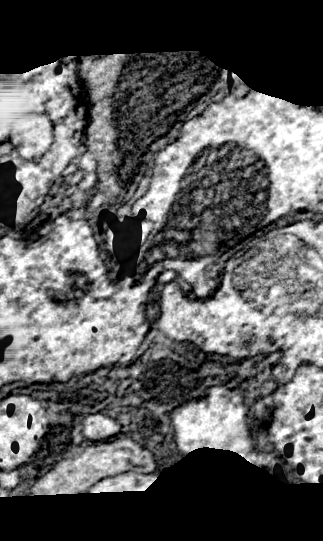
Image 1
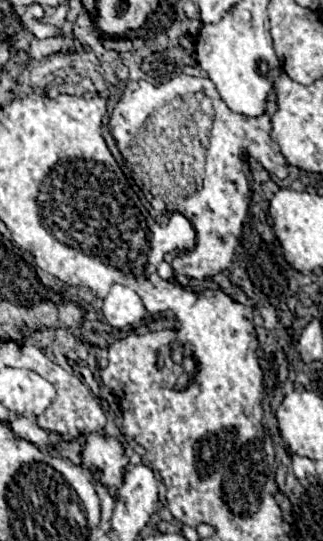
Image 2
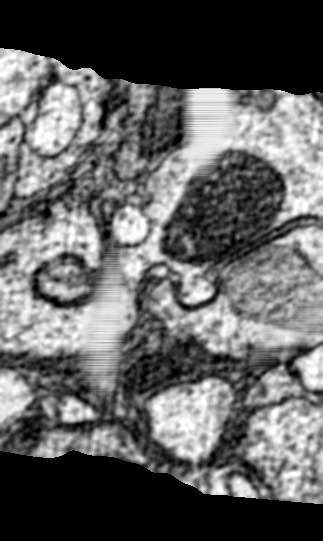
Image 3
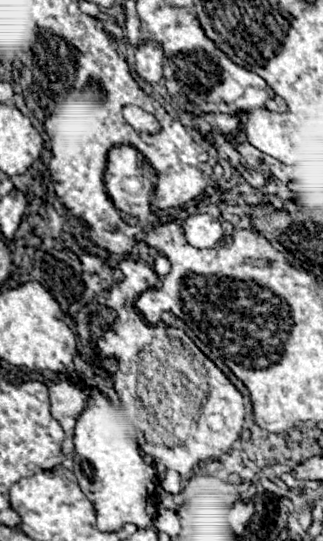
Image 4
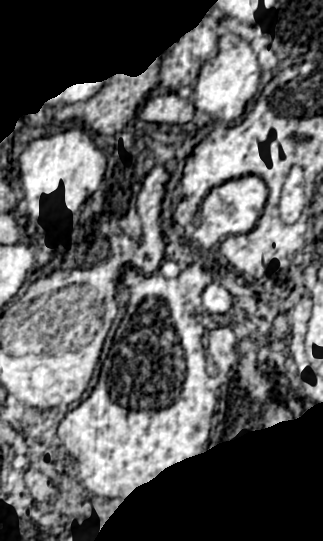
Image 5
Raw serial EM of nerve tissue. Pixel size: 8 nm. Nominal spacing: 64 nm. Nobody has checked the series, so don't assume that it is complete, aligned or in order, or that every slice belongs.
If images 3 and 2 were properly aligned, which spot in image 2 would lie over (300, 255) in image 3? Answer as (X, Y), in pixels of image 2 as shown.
(134, 134)

